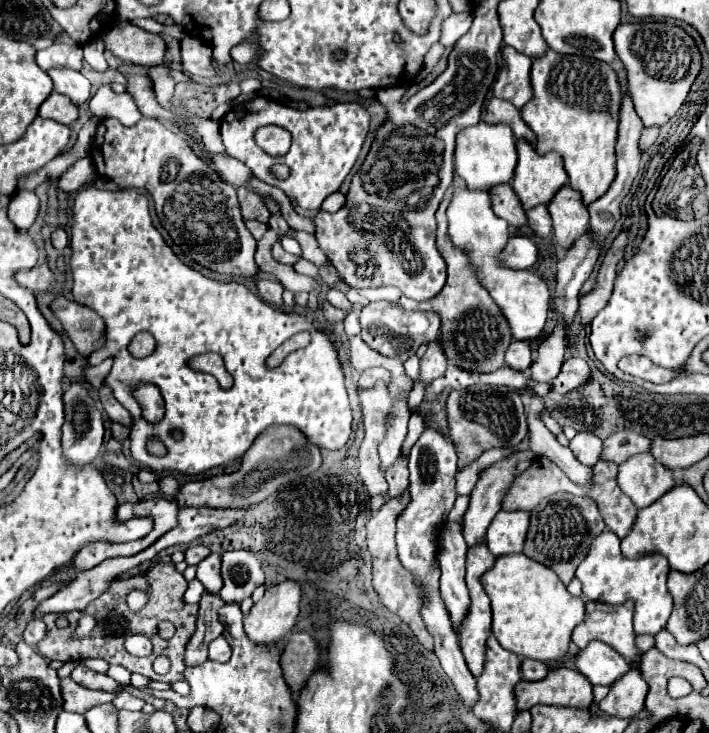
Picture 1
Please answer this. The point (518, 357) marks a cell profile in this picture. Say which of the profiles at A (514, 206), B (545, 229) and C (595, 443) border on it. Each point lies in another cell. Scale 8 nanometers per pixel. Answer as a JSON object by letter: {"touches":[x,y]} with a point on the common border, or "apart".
{"A":"apart","B":"apart","C":"apart"}

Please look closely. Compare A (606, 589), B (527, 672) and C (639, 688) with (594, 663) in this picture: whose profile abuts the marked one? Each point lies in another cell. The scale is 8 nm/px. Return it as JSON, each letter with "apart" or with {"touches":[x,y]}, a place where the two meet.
{"A":"apart","B":"apart","C":{"touches":[620,677]}}

